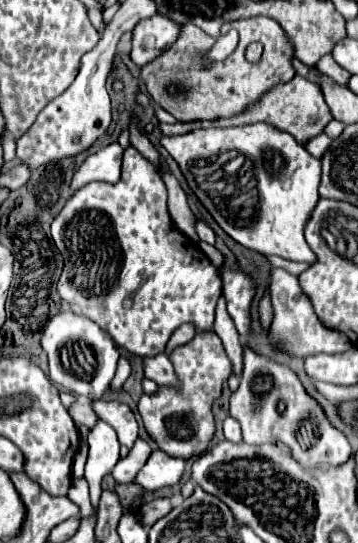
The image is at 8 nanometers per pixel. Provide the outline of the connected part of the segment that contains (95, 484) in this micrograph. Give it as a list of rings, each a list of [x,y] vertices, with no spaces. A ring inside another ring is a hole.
[[[97,422],[89,430],[89,460],[85,466],[85,480],[91,488],[91,504],[97,508],[101,496],[101,480],[113,470],[119,460],[119,440],[107,422]]]

